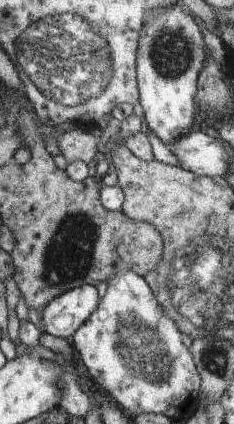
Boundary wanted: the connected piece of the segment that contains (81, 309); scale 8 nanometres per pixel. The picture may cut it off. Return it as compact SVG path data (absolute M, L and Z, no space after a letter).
M93 284L72 289L52 299L41 312L43 333L67 340L72 339L98 308L99 291Z

